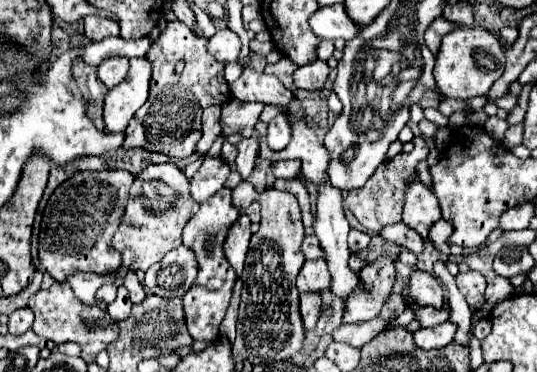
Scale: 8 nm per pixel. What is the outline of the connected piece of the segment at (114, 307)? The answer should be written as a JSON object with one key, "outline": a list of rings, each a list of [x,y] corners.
{"outline":[[[118,287],[116,299],[108,305],[108,313],[110,313],[116,321],[124,321],[124,319],[128,317],[130,309],[132,309],[132,301],[130,301],[130,297],[128,297],[128,291],[126,291],[124,287]]]}

